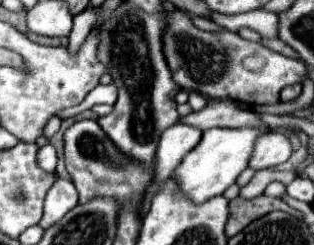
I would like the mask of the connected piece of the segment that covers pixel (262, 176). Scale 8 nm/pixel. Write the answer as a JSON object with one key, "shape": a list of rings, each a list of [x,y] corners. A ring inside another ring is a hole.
{"shape":[[[275,169],[259,170],[250,182],[241,188],[239,195],[245,199],[252,199],[261,195],[269,183],[276,180],[287,186],[294,178],[296,178],[295,172],[276,171]]]}

